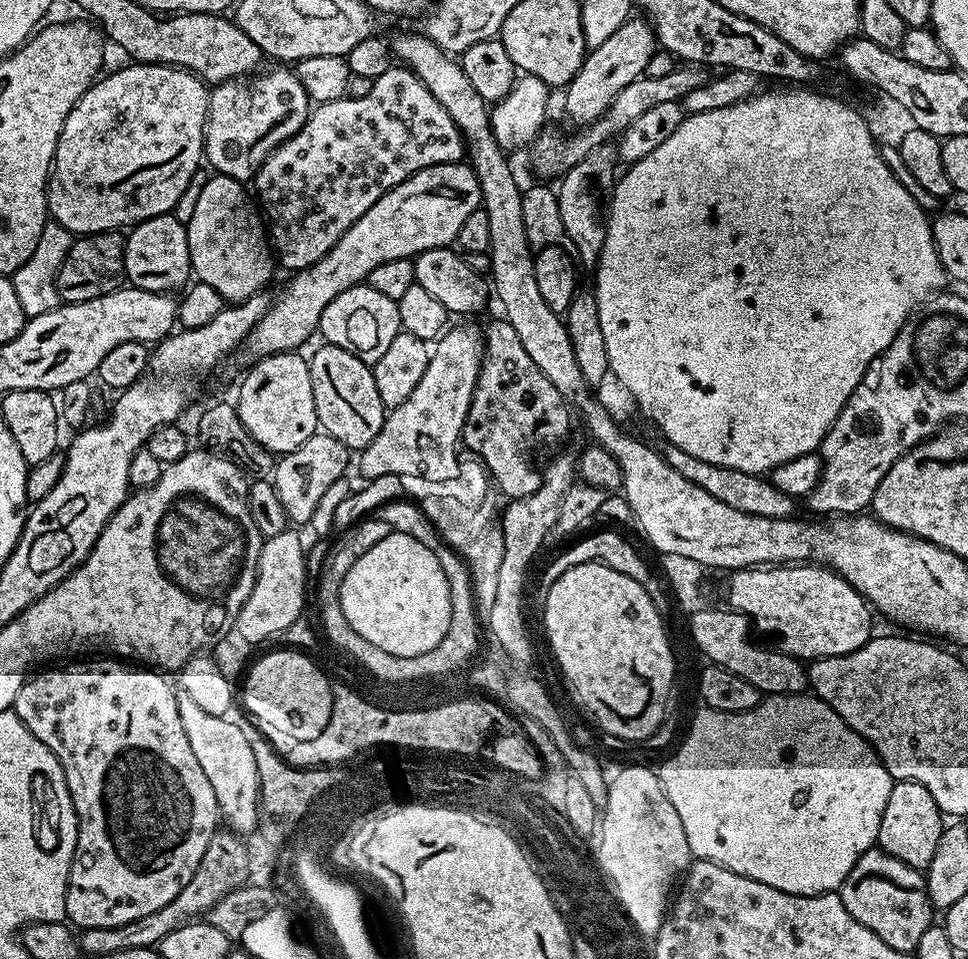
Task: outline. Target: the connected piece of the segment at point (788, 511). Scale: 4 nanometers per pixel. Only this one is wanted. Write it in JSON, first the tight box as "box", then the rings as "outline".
{"box":[662,443,797,518],"outline":[[[665,443],[662,455],[665,462],[678,470],[682,478],[694,482],[694,486],[702,486],[706,494],[718,498],[718,502],[726,502],[733,510],[742,510],[742,514],[758,514],[758,518],[792,518],[797,515],[797,501],[790,494],[782,494],[778,486],[772,484],[771,479],[755,472],[730,470],[730,466],[714,466],[714,462],[702,462],[702,458],[694,458],[694,454],[686,454],[678,446]]]}

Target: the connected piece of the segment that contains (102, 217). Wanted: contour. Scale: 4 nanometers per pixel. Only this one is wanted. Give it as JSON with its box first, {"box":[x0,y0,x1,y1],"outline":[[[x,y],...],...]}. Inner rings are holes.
{"box":[48,62,209,237],"outline":[[[132,62],[127,66],[129,68],[120,68],[117,72],[110,73],[109,76],[101,75],[85,90],[82,98],[70,110],[70,114],[62,126],[62,134],[58,138],[56,158],[52,162],[52,170],[48,178],[48,215],[77,237],[91,236],[93,232],[124,230],[129,226],[141,224],[143,220],[169,215],[175,209],[172,207],[183,198],[184,191],[187,190],[188,183],[191,182],[200,160],[202,164],[205,159],[204,126],[208,123],[209,85],[205,84],[195,72],[190,72],[186,68],[173,68],[171,64]]]}

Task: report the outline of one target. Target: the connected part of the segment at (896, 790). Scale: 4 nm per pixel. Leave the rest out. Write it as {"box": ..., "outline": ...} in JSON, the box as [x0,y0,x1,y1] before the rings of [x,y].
{"box":[876,780,945,870],"outline":[[[898,780],[893,783],[890,798],[886,798],[886,810],[882,810],[876,844],[881,852],[898,858],[898,862],[924,870],[934,858],[934,850],[938,850],[938,838],[944,833],[945,827],[945,817],[930,790],[926,790],[926,786],[918,786],[918,782]]]}

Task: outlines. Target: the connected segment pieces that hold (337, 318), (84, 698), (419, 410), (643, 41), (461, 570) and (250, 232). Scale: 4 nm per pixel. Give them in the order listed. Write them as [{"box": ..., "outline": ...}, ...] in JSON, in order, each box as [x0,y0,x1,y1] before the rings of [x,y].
[{"box":[318,282,401,366],"outline":[[[361,282],[348,288],[342,294],[338,294],[338,298],[334,298],[330,302],[330,306],[326,306],[326,310],[322,310],[318,332],[319,335],[324,335],[323,339],[327,343],[354,354],[364,364],[371,366],[376,363],[378,358],[382,358],[382,354],[386,354],[390,342],[394,342],[394,338],[401,330],[396,301],[386,298],[386,294],[378,294],[378,290],[374,290],[368,283]]]},{"box":[14,658,221,930],"outline":[[[92,658],[89,664],[76,664],[73,668],[56,668],[53,672],[40,670],[29,675],[22,690],[18,690],[14,705],[17,718],[32,731],[38,742],[42,742],[42,746],[52,751],[54,758],[58,758],[76,811],[76,849],[72,855],[68,887],[64,890],[64,914],[80,930],[126,926],[126,922],[134,922],[134,918],[146,918],[146,914],[154,914],[162,910],[162,906],[174,902],[182,886],[194,878],[194,870],[198,870],[198,862],[202,862],[202,854],[206,854],[206,846],[210,846],[210,838],[218,831],[218,821],[221,819],[220,807],[214,798],[214,786],[210,786],[202,766],[198,766],[198,758],[194,758],[194,750],[190,750],[190,742],[186,739],[186,730],[182,730],[182,714],[178,714],[176,701],[177,689],[173,685],[172,689],[160,677],[163,675],[159,671],[145,670],[140,666],[127,668],[124,665],[127,663],[112,658],[96,659],[100,658]]]},{"box":[359,324,484,486],"outline":[[[472,324],[449,327],[431,349],[422,382],[414,386],[410,398],[406,398],[402,406],[385,415],[378,438],[359,453],[360,472],[364,478],[425,476],[437,486],[444,479],[461,475],[456,447],[459,449],[462,444],[466,414],[483,360],[484,333],[479,327],[476,329]]]},{"box":[563,18,658,126],"outline":[[[629,18],[610,34],[610,38],[606,38],[606,42],[602,42],[602,46],[591,49],[585,55],[578,74],[574,74],[572,81],[563,89],[564,112],[576,126],[593,124],[595,120],[602,118],[604,111],[616,101],[618,94],[622,94],[622,90],[626,90],[630,82],[644,75],[650,58],[658,51],[658,41],[651,23],[644,18],[636,19]]]},{"box":[379,498,482,653],"outline":[[[401,498],[385,504],[379,509],[380,513],[382,513],[382,518],[386,518],[388,530],[410,534],[410,538],[418,538],[418,542],[422,542],[422,546],[434,550],[438,562],[442,562],[442,570],[446,574],[446,582],[450,582],[450,598],[453,602],[458,602],[458,606],[453,607],[450,614],[452,640],[465,653],[472,652],[476,648],[476,639],[480,636],[482,624],[477,617],[477,606],[473,595],[472,576],[469,572],[469,567],[455,549],[442,541],[439,533],[436,532],[434,524],[428,520],[427,514],[423,512],[421,505],[416,502],[407,504],[406,501],[407,499]]]},{"box":[186,174,276,303],"outline":[[[219,174],[201,188],[186,222],[187,242],[190,246],[193,275],[203,284],[210,285],[229,303],[240,303],[254,295],[259,295],[276,271],[276,259],[263,217],[257,203],[244,190],[245,185],[229,176]]]}]

